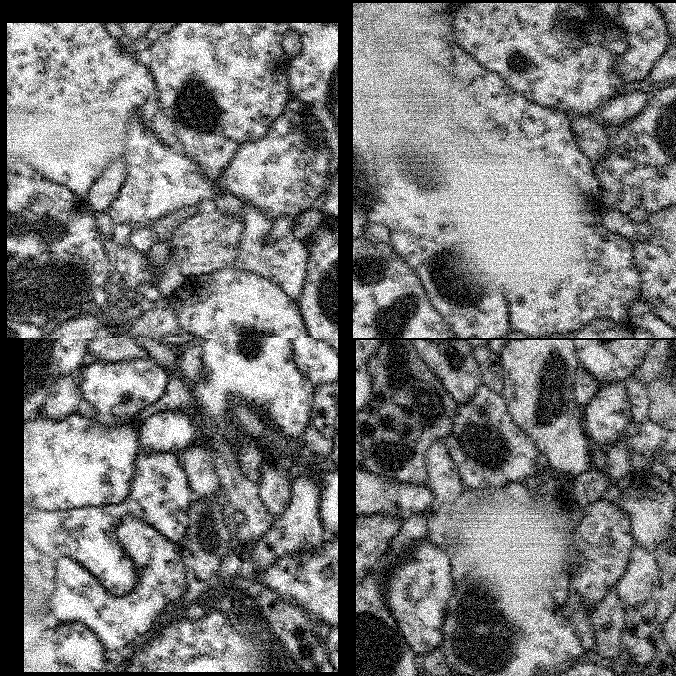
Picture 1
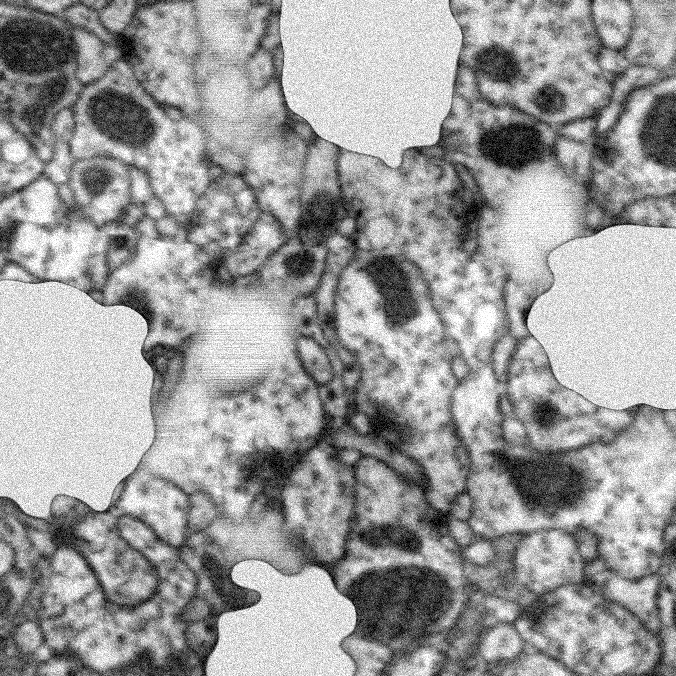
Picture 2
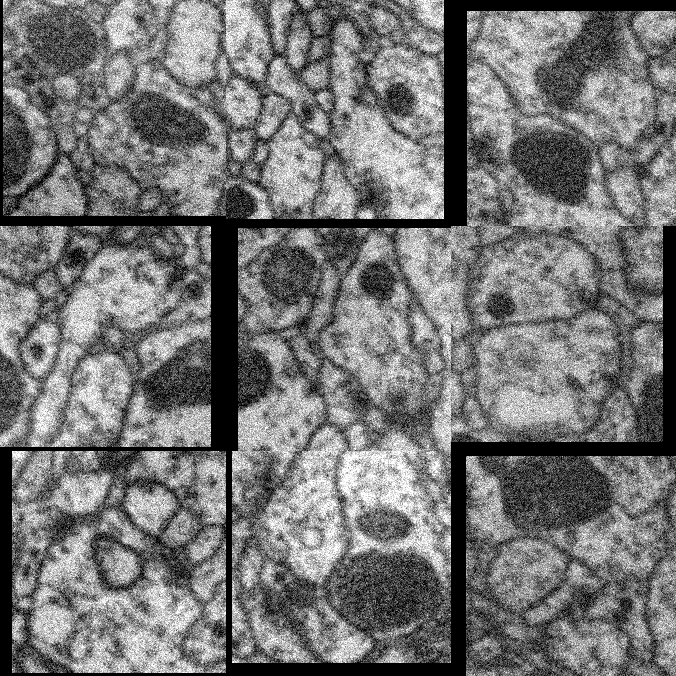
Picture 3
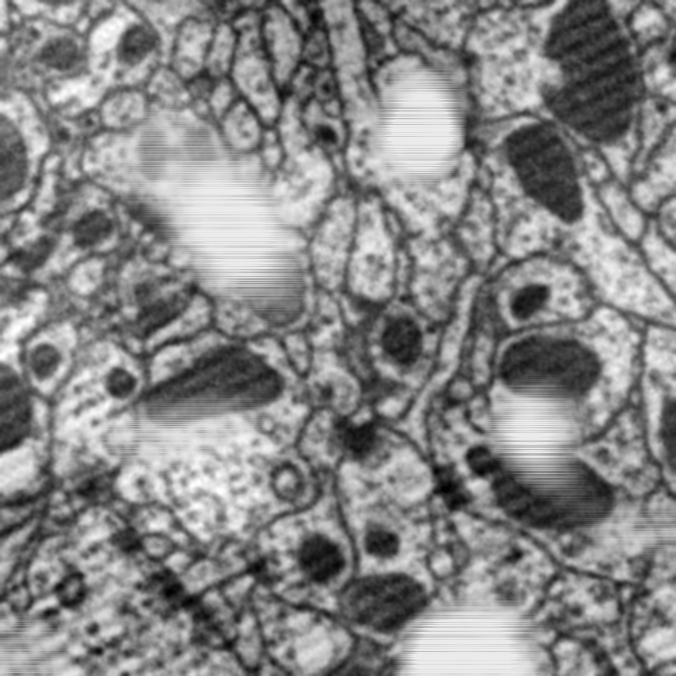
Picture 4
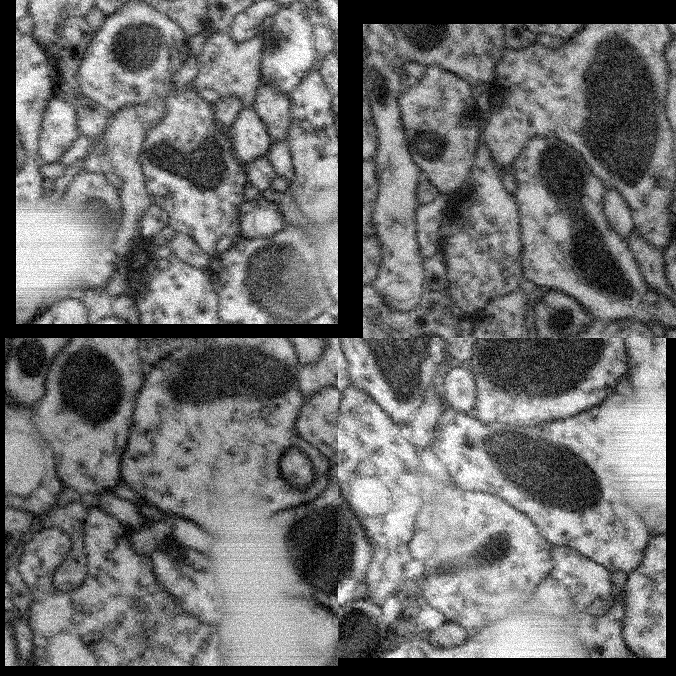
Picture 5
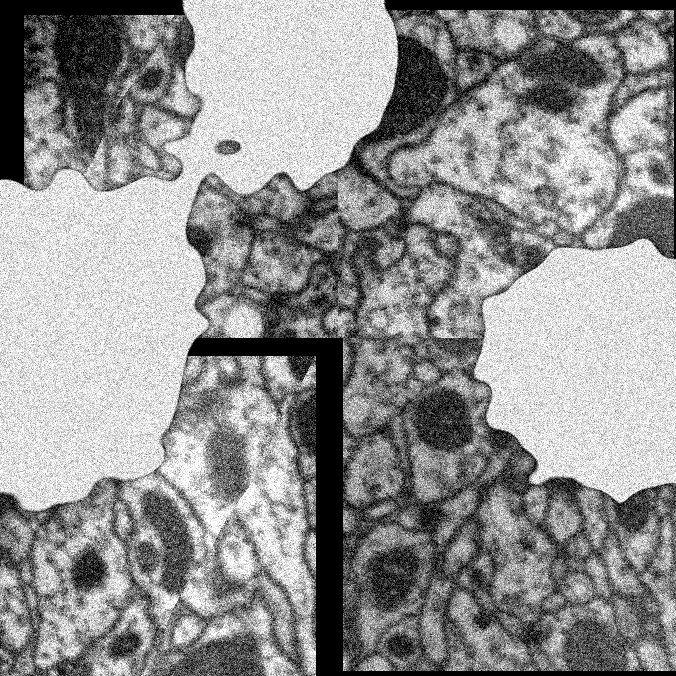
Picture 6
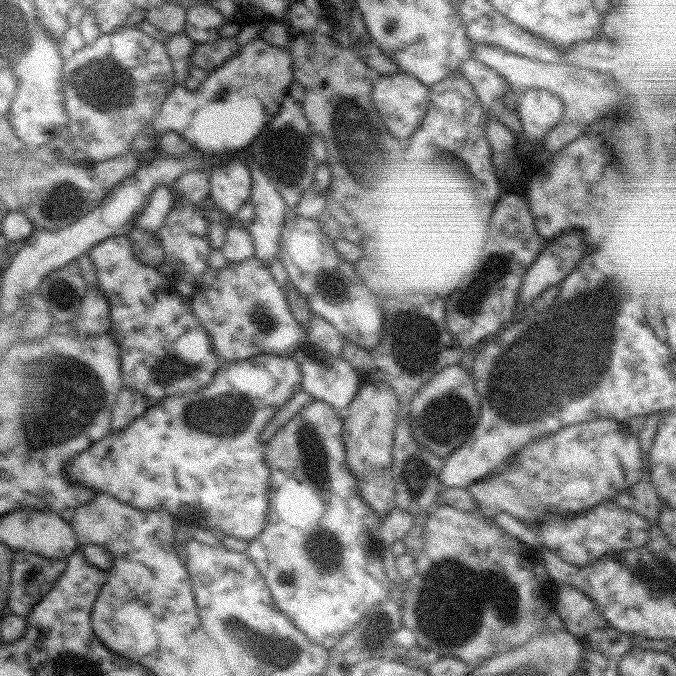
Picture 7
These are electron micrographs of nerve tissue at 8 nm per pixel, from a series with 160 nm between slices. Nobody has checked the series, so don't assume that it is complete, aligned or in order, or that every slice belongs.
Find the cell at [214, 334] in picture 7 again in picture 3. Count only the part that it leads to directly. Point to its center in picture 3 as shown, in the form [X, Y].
[279, 287]

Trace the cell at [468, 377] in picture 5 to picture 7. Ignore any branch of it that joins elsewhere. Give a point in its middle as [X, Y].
[444, 413]

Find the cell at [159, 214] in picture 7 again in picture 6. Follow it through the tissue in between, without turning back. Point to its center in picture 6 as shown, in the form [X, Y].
[478, 575]

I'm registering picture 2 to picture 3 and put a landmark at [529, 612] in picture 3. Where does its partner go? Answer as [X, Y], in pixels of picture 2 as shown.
[536, 607]

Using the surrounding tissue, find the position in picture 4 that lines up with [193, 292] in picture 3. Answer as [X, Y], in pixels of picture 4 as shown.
[207, 296]

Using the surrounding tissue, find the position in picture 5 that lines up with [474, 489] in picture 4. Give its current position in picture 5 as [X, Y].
[463, 471]

